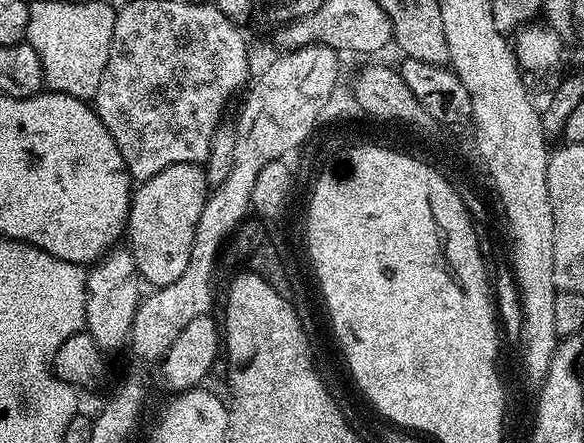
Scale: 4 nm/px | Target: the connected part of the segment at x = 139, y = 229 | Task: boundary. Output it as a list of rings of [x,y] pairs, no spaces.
[[[185,162],[172,164],[164,168],[164,172],[156,172],[156,176],[145,179],[142,186],[133,191],[130,199],[130,213],[126,220],[125,233],[130,234],[128,249],[134,255],[134,263],[143,283],[151,282],[154,286],[170,288],[181,283],[184,268],[190,263],[192,240],[196,236],[196,222],[200,220],[200,212],[204,212],[204,204],[208,197],[206,171],[201,165]]]

